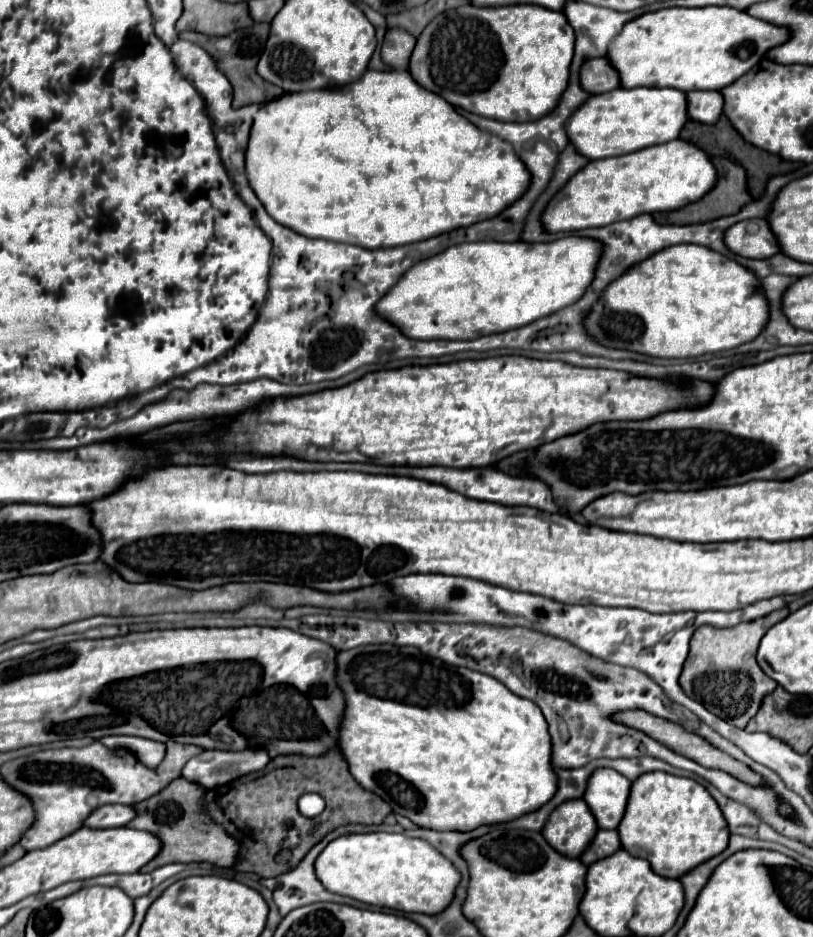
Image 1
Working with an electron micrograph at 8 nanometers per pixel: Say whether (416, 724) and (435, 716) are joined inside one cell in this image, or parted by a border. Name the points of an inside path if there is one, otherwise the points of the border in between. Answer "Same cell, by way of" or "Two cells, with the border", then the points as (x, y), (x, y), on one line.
Same cell, by way of (424, 717)

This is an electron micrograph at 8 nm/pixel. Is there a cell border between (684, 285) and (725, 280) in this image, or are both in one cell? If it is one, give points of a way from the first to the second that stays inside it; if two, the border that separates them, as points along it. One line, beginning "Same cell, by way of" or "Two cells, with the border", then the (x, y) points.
Same cell, by way of (699, 283)

